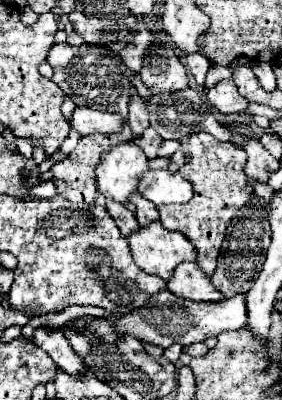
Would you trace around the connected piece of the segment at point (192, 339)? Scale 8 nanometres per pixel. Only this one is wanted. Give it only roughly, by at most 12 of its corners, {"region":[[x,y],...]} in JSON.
{"region":[[168,289],[108,317],[120,335],[170,347],[238,331],[244,297],[210,303]]}

